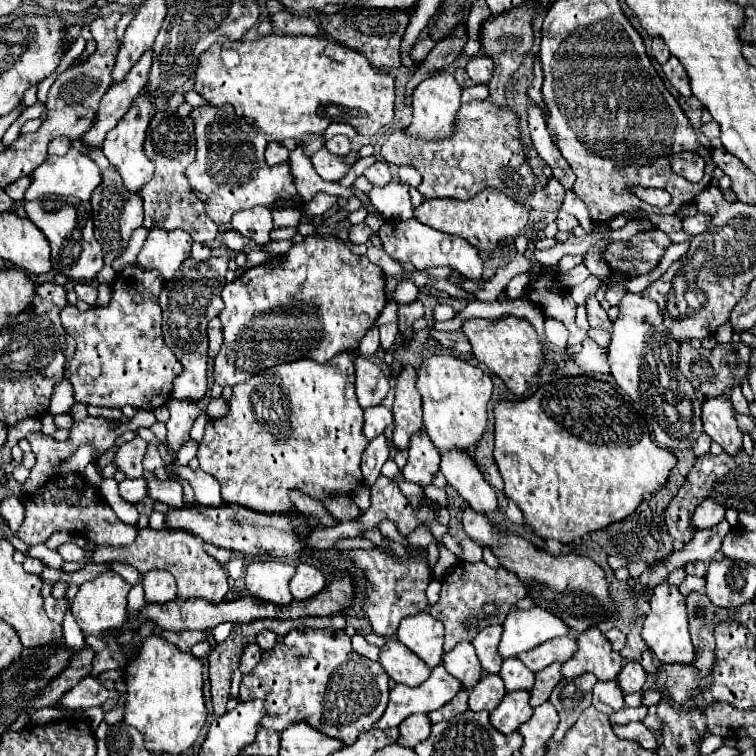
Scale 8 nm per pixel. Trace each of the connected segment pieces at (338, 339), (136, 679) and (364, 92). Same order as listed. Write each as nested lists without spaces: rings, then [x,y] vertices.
[[[310,235],[306,241],[294,245],[288,253],[278,255],[264,265],[246,269],[236,281],[222,289],[224,311],[220,313],[224,343],[214,359],[214,381],[222,387],[248,381],[252,375],[296,359],[314,359],[318,363],[330,361],[340,351],[356,349],[364,333],[376,323],[376,317],[386,305],[384,271],[370,263],[368,257],[354,255],[336,235]]]
[[[152,633],[142,641],[138,655],[126,665],[124,681],[128,687],[124,721],[142,733],[146,749],[172,755],[188,751],[206,723],[200,659]]]
[[[270,33],[254,41],[220,41],[214,43],[194,73],[194,91],[210,105],[230,103],[240,117],[248,117],[256,127],[274,141],[302,139],[308,133],[324,133],[330,123],[350,123],[360,135],[374,135],[394,119],[394,79],[388,73],[374,71],[358,51],[342,47],[324,37],[286,37]]]

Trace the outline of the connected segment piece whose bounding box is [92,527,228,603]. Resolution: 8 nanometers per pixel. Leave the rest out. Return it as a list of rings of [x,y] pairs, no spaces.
[[[142,529],[138,531],[138,537],[132,545],[126,547],[96,547],[92,553],[94,563],[128,563],[132,567],[145,574],[153,569],[170,571],[176,577],[178,583],[178,597],[180,599],[190,599],[190,597],[202,597],[208,601],[218,603],[224,601],[224,595],[228,593],[228,581],[226,581],[226,571],[214,557],[210,557],[204,551],[204,541],[200,537],[194,537],[188,531],[182,529]]]

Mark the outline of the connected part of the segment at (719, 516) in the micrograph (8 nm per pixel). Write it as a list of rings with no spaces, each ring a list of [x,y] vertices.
[[[706,499],[698,505],[694,513],[694,529],[710,529],[724,519],[724,507],[714,499]]]

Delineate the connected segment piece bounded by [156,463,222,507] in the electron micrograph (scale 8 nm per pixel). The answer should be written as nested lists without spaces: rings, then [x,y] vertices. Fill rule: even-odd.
[[[174,463],[168,465],[168,467],[160,467],[156,469],[156,475],[160,479],[170,479],[170,475],[178,475],[178,477],[184,477],[194,493],[196,493],[196,501],[202,503],[202,505],[222,505],[222,497],[220,497],[220,485],[218,485],[218,479],[208,475],[206,471],[202,469],[196,469],[196,471],[190,471],[190,467],[176,467]]]

